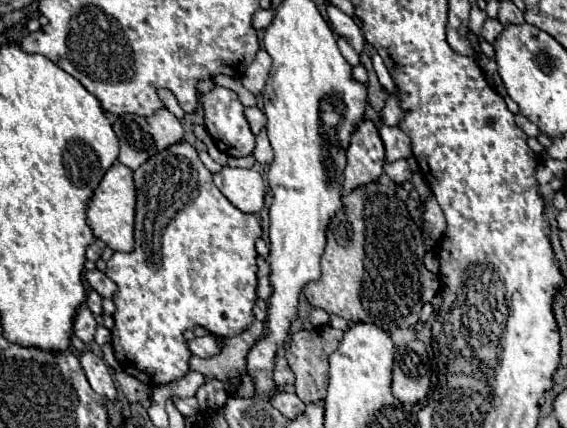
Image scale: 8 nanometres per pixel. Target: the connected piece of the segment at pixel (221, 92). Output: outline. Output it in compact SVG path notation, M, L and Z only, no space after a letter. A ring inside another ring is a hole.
M217 86L209 94L203 94L205 128L213 136L215 144L227 156L249 156L255 148L255 136L245 120L243 104L233 90Z

